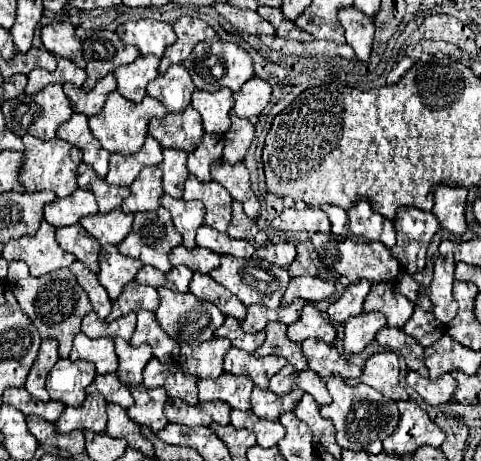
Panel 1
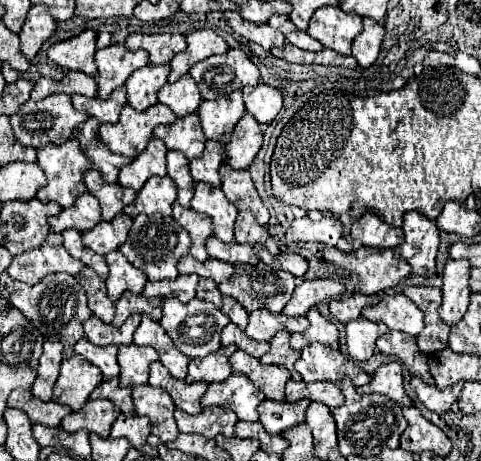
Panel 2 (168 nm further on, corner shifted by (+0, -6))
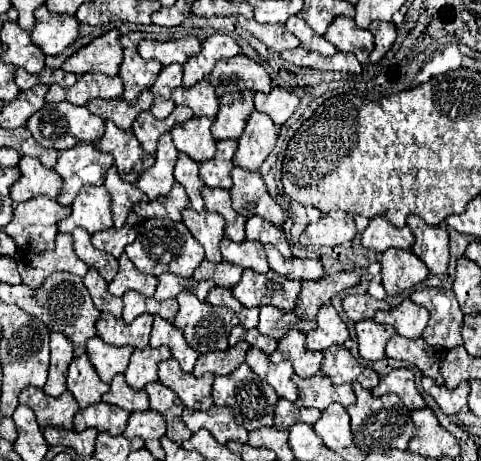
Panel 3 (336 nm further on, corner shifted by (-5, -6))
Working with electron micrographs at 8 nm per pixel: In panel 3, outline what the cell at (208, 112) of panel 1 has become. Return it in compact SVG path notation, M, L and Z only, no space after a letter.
M251 90L225 94L219 100L219 112L217 112L215 124L211 126L213 138L215 140L237 140L251 112L253 112L253 92Z

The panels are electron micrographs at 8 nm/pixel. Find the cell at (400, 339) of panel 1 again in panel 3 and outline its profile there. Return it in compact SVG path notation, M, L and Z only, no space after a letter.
M395 334L387 342L387 356L397 358L397 360L407 360L413 366L417 366L423 372L423 376L429 376L437 384L443 384L443 378L439 374L441 354L437 348L431 348L423 340L407 340Z

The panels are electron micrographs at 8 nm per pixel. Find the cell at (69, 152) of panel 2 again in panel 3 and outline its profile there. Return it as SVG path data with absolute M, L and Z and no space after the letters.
M89 142L75 144L75 148L69 150L61 150L55 164L55 172L63 178L63 188L57 196L57 202L63 206L71 206L81 186L85 186L87 182L101 186L103 176L111 168L111 164L113 156L95 150Z

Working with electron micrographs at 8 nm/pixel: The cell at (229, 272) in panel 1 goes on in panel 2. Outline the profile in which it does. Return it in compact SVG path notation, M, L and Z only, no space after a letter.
M260 262L258 266L240 266L238 274L222 282L218 288L222 294L236 298L246 308L246 312L254 312L258 308L282 312L292 296L294 286L294 276Z

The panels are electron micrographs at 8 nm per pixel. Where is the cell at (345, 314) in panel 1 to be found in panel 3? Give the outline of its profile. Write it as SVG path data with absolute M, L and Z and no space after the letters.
M369 294L345 296L343 298L343 312L351 322L369 320L369 318L375 316L377 310L389 310L389 304L385 300L375 300Z

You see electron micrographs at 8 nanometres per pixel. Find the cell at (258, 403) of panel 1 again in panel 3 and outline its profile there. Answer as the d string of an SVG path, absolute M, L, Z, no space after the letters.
M279 398L279 402L275 404L275 414L273 416L275 416L275 428L289 430L297 422L315 424L321 418L321 410L317 410L317 408L297 408L289 400Z

